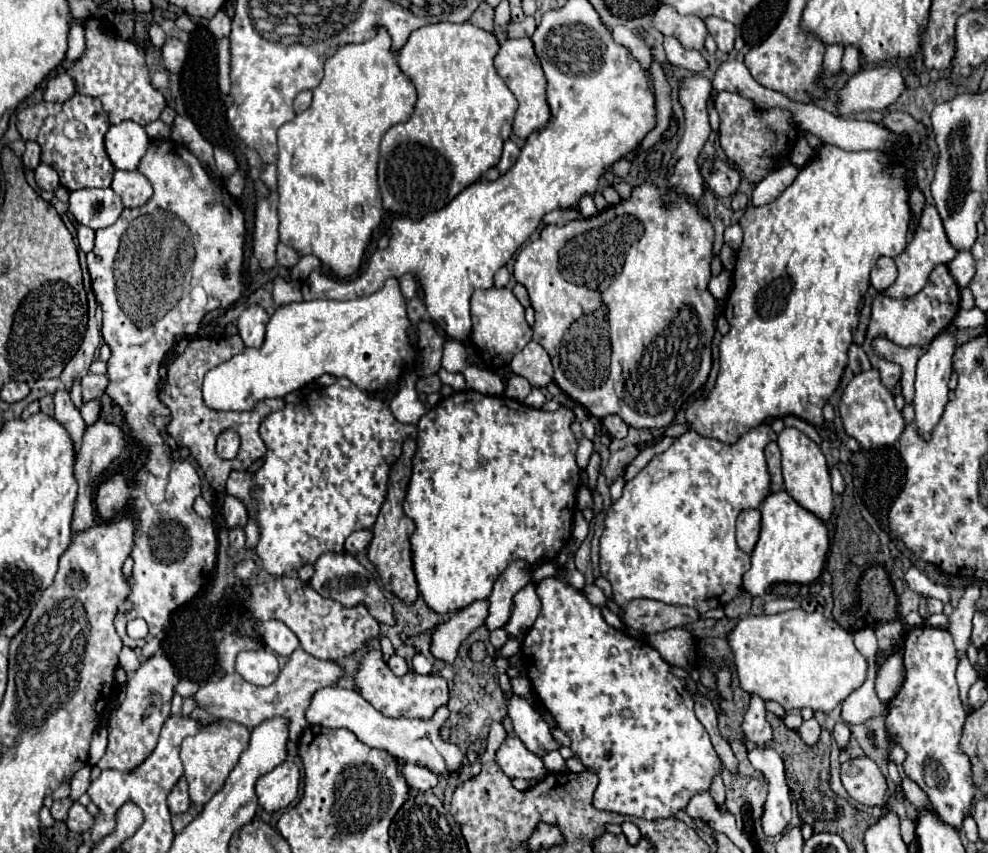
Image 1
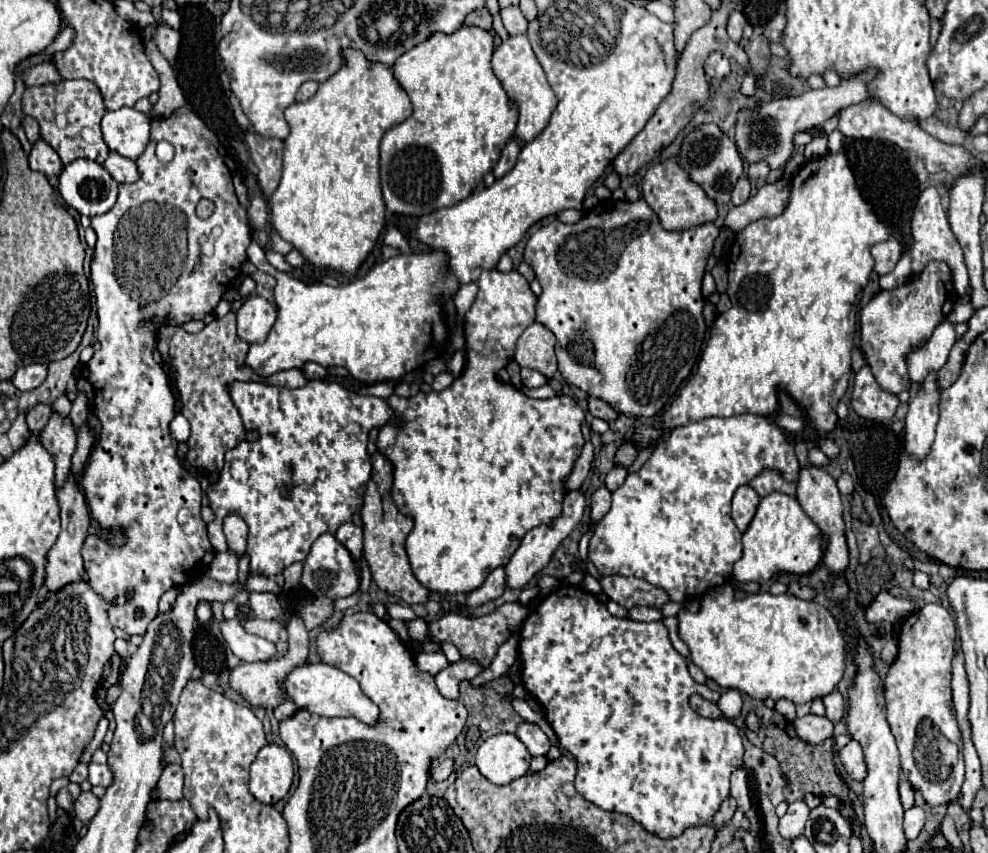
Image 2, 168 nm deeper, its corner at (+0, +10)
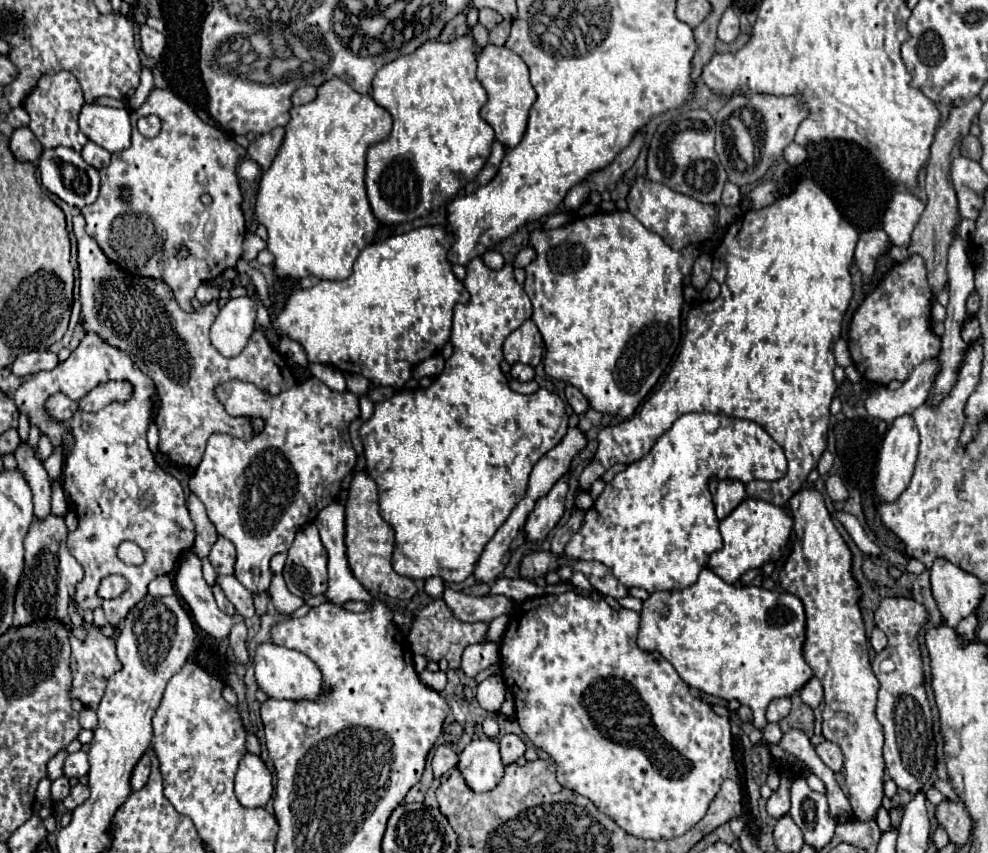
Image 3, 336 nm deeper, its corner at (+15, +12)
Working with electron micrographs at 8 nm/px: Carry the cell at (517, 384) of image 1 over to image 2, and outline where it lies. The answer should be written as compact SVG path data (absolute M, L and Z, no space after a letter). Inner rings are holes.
M521 368L521 380L529 388L539 388L539 386L547 384L547 378L543 374L539 374L537 370L531 370L531 368Z

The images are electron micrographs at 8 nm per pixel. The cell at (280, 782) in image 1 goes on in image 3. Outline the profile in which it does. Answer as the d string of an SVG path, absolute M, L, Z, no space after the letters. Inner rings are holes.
M250 752L244 754L236 772L234 790L238 802L244 808L266 806L274 786L272 786L272 774L258 754L250 754Z

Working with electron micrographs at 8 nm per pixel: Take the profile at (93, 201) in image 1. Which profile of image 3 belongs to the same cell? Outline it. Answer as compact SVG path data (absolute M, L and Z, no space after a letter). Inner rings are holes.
M72 148L44 150L40 156L40 178L42 178L44 188L56 194L60 200L64 200L68 206L84 208L98 198L98 188L100 188L98 170L88 166L78 152L72 152Z

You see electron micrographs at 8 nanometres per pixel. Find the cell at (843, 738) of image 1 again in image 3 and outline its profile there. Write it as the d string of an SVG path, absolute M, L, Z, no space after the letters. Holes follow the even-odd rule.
M812 678L802 690L800 690L800 698L804 700L804 704L808 704L810 708L818 708L820 702L824 700L824 690L818 678Z

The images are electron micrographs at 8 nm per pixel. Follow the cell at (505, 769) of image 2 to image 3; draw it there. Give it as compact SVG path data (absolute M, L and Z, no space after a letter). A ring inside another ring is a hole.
M476 738L462 752L458 768L466 780L466 784L474 792L492 790L502 774L504 764L500 758L500 748L494 738Z

